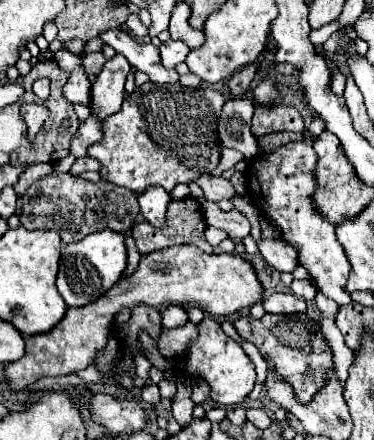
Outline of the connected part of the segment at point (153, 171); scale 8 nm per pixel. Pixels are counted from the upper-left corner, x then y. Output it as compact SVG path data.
M143 84L131 92L121 110L105 120L105 136L101 142L89 146L87 156L101 162L101 178L117 186L125 186L135 194L145 192L149 186L161 186L171 192L179 182L193 182L203 172L211 174L221 160L221 140L217 132L219 112L225 98L213 88L185 88L177 84Z

